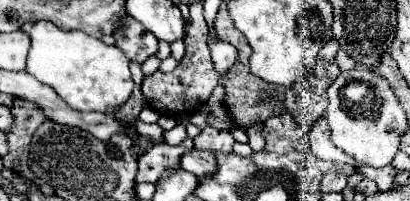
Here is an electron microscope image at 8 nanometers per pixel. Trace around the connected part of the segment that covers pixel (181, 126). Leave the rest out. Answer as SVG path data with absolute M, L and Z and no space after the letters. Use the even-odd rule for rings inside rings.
M188 121L178 122L177 125L163 133L165 142L172 146L177 146L181 144L184 139L187 137L186 126ZM167 134L167 135L166 135Z

